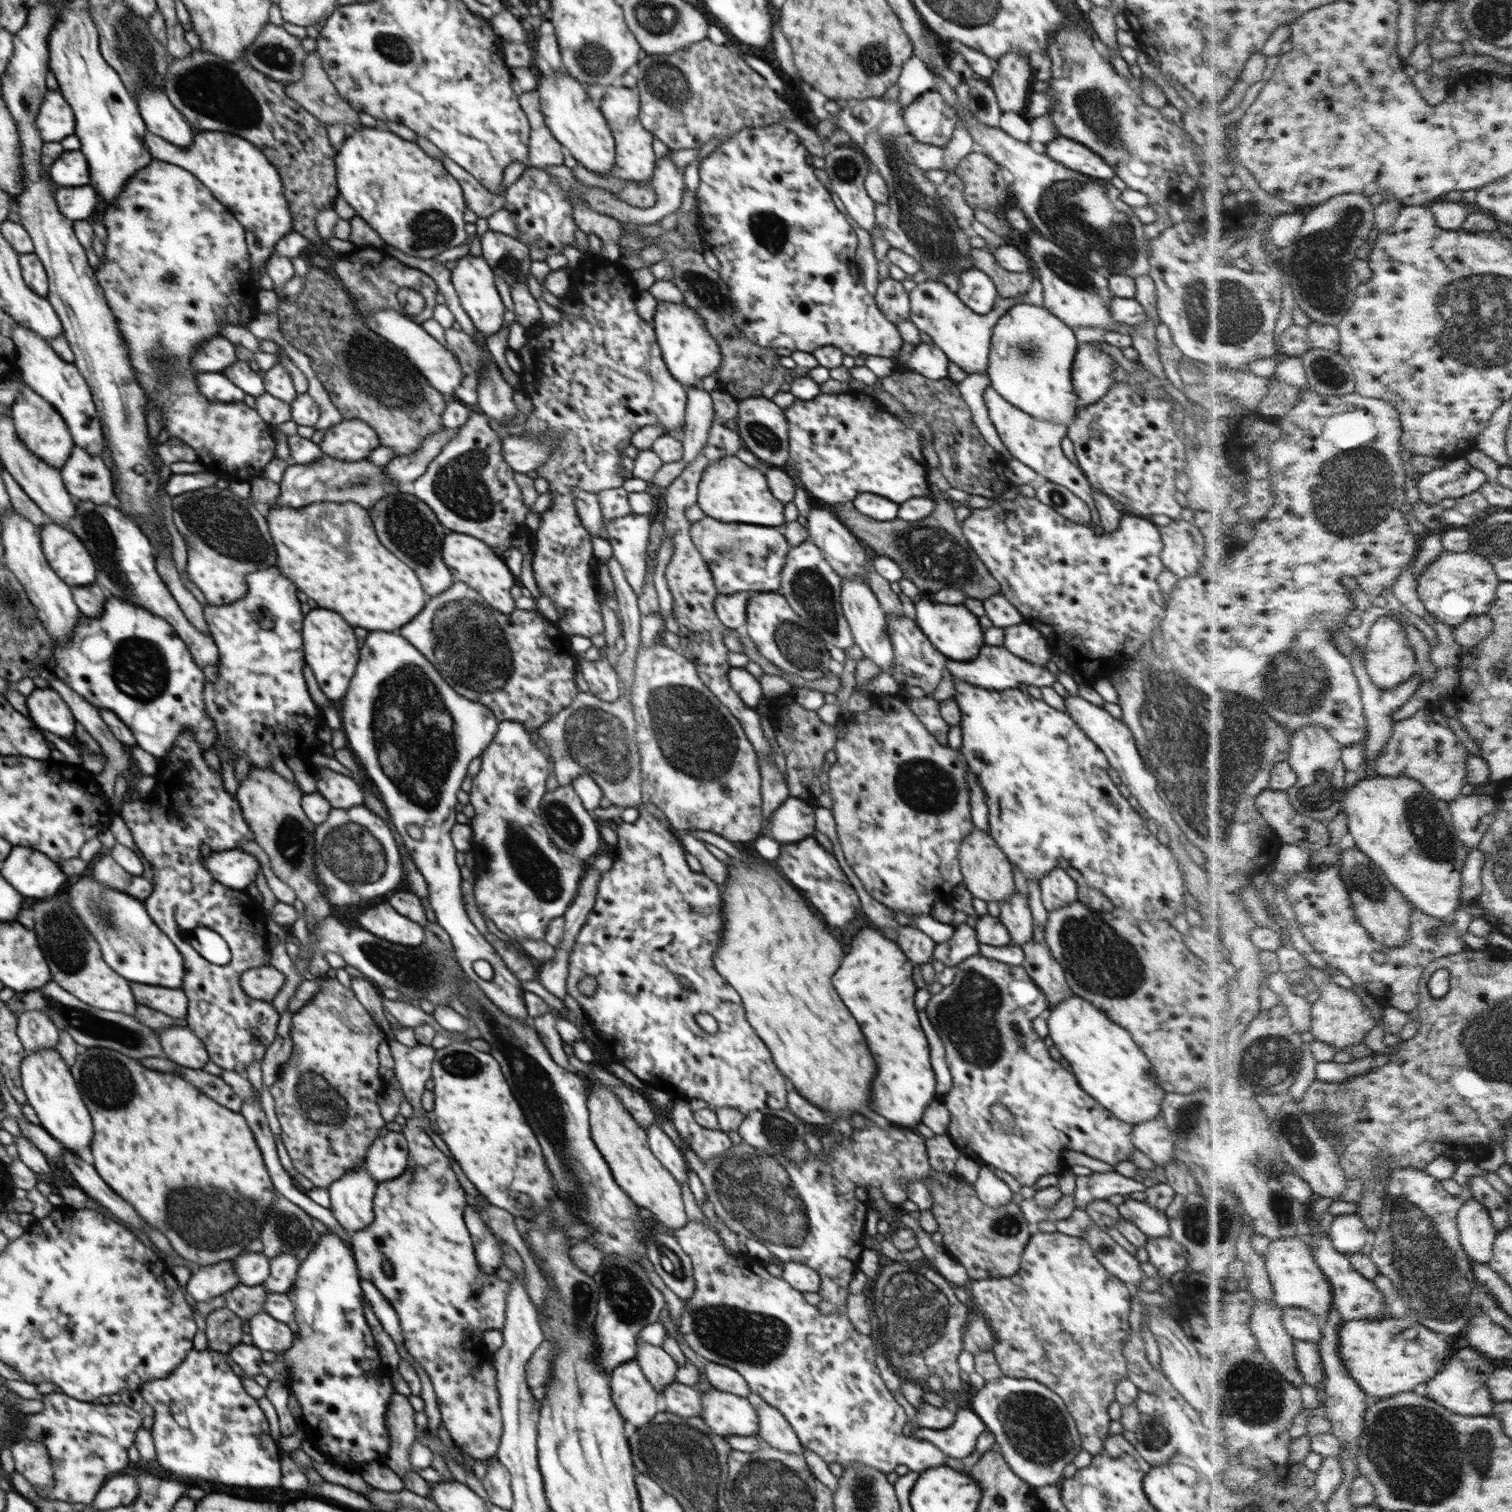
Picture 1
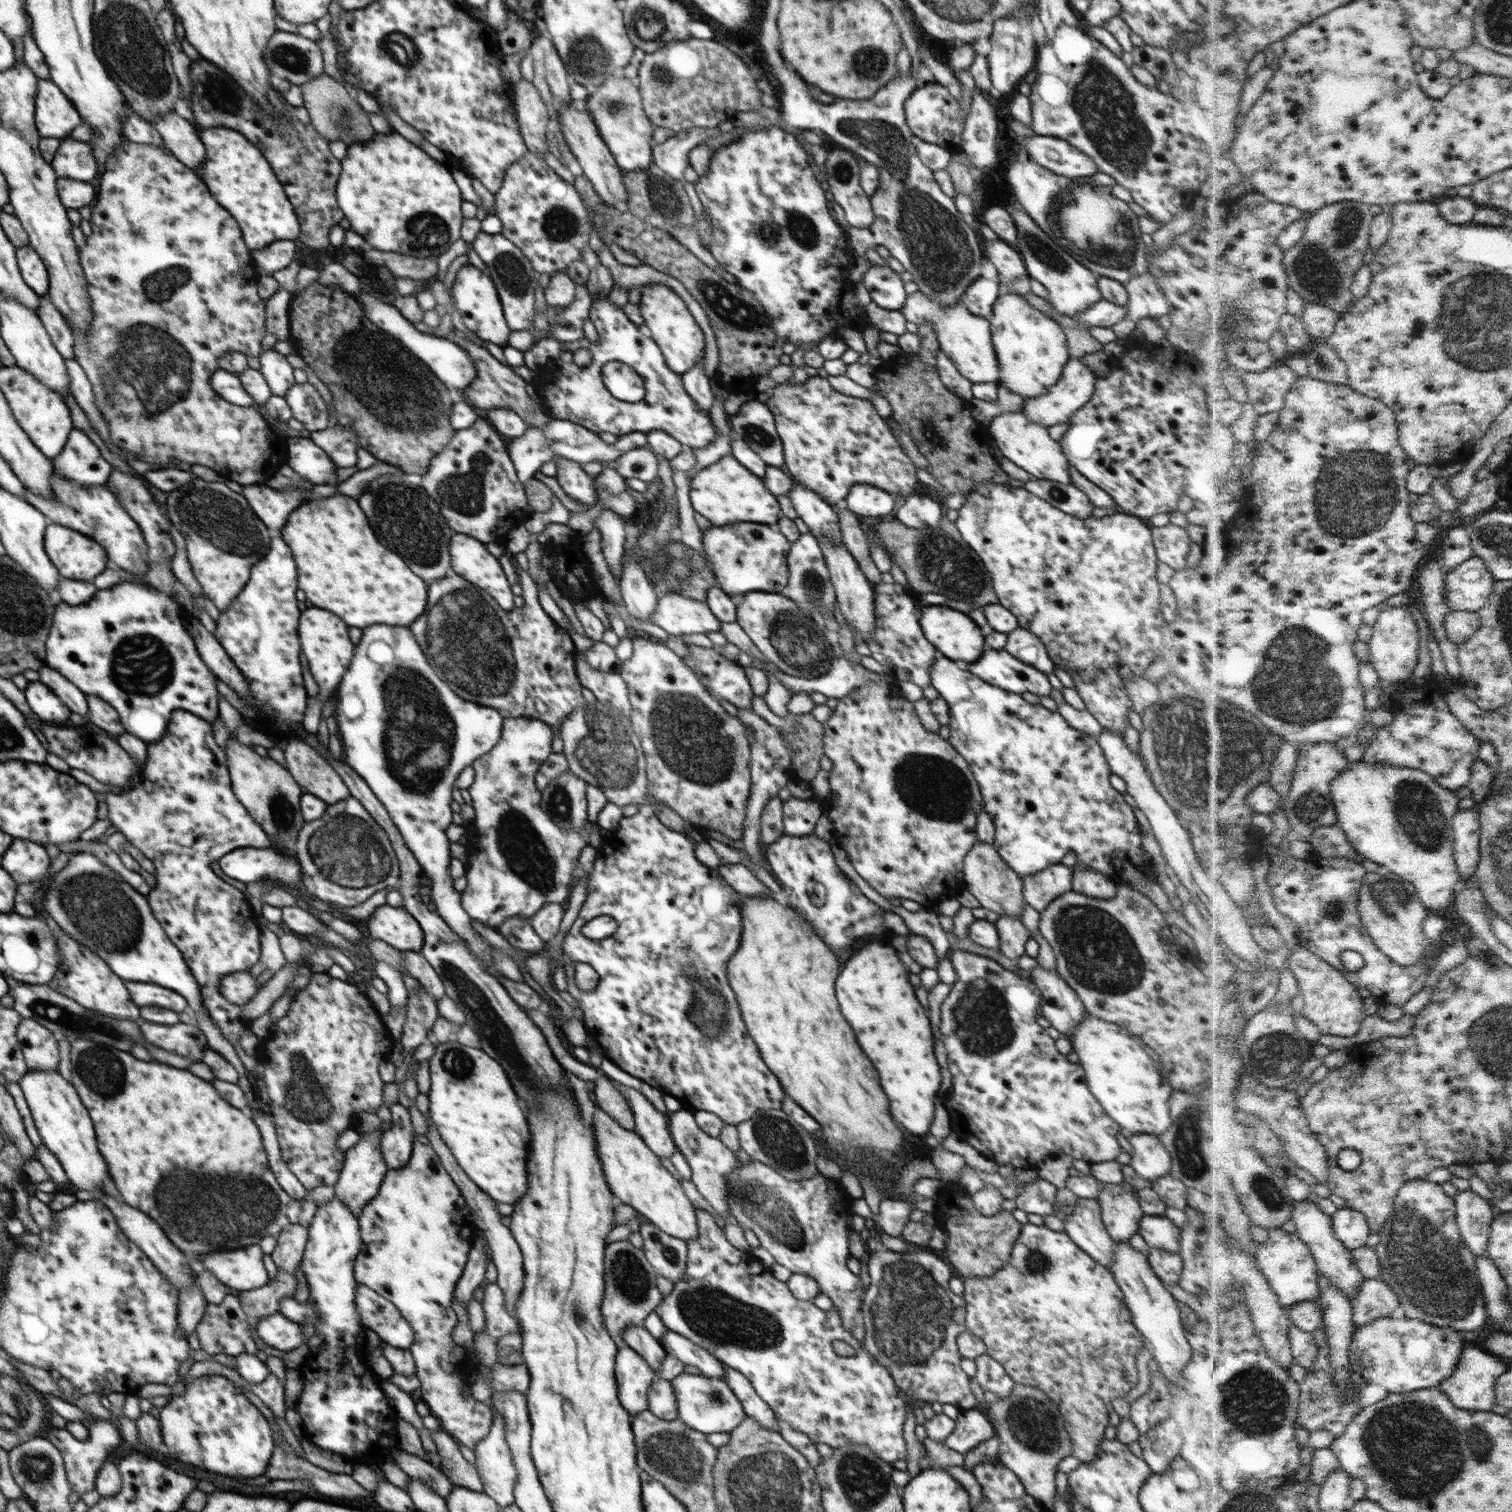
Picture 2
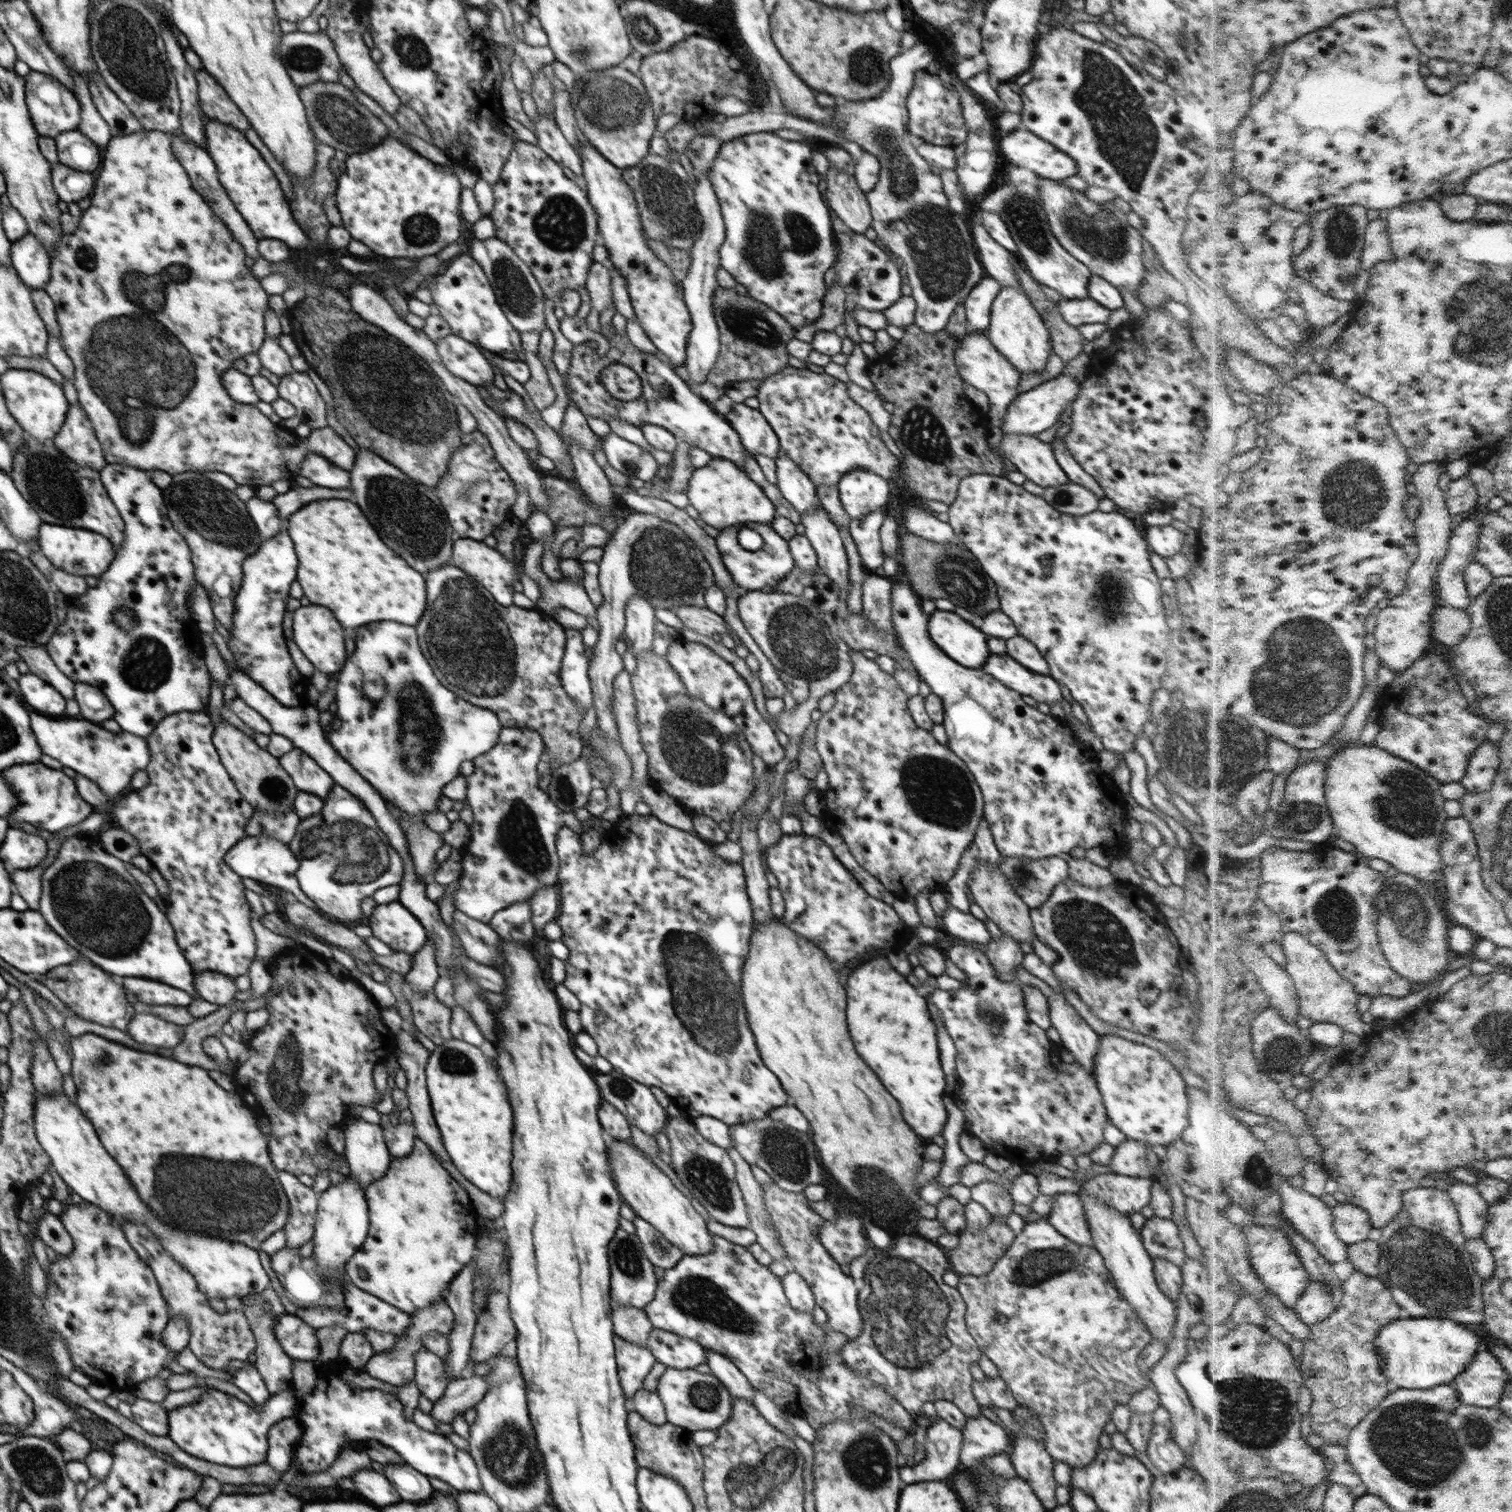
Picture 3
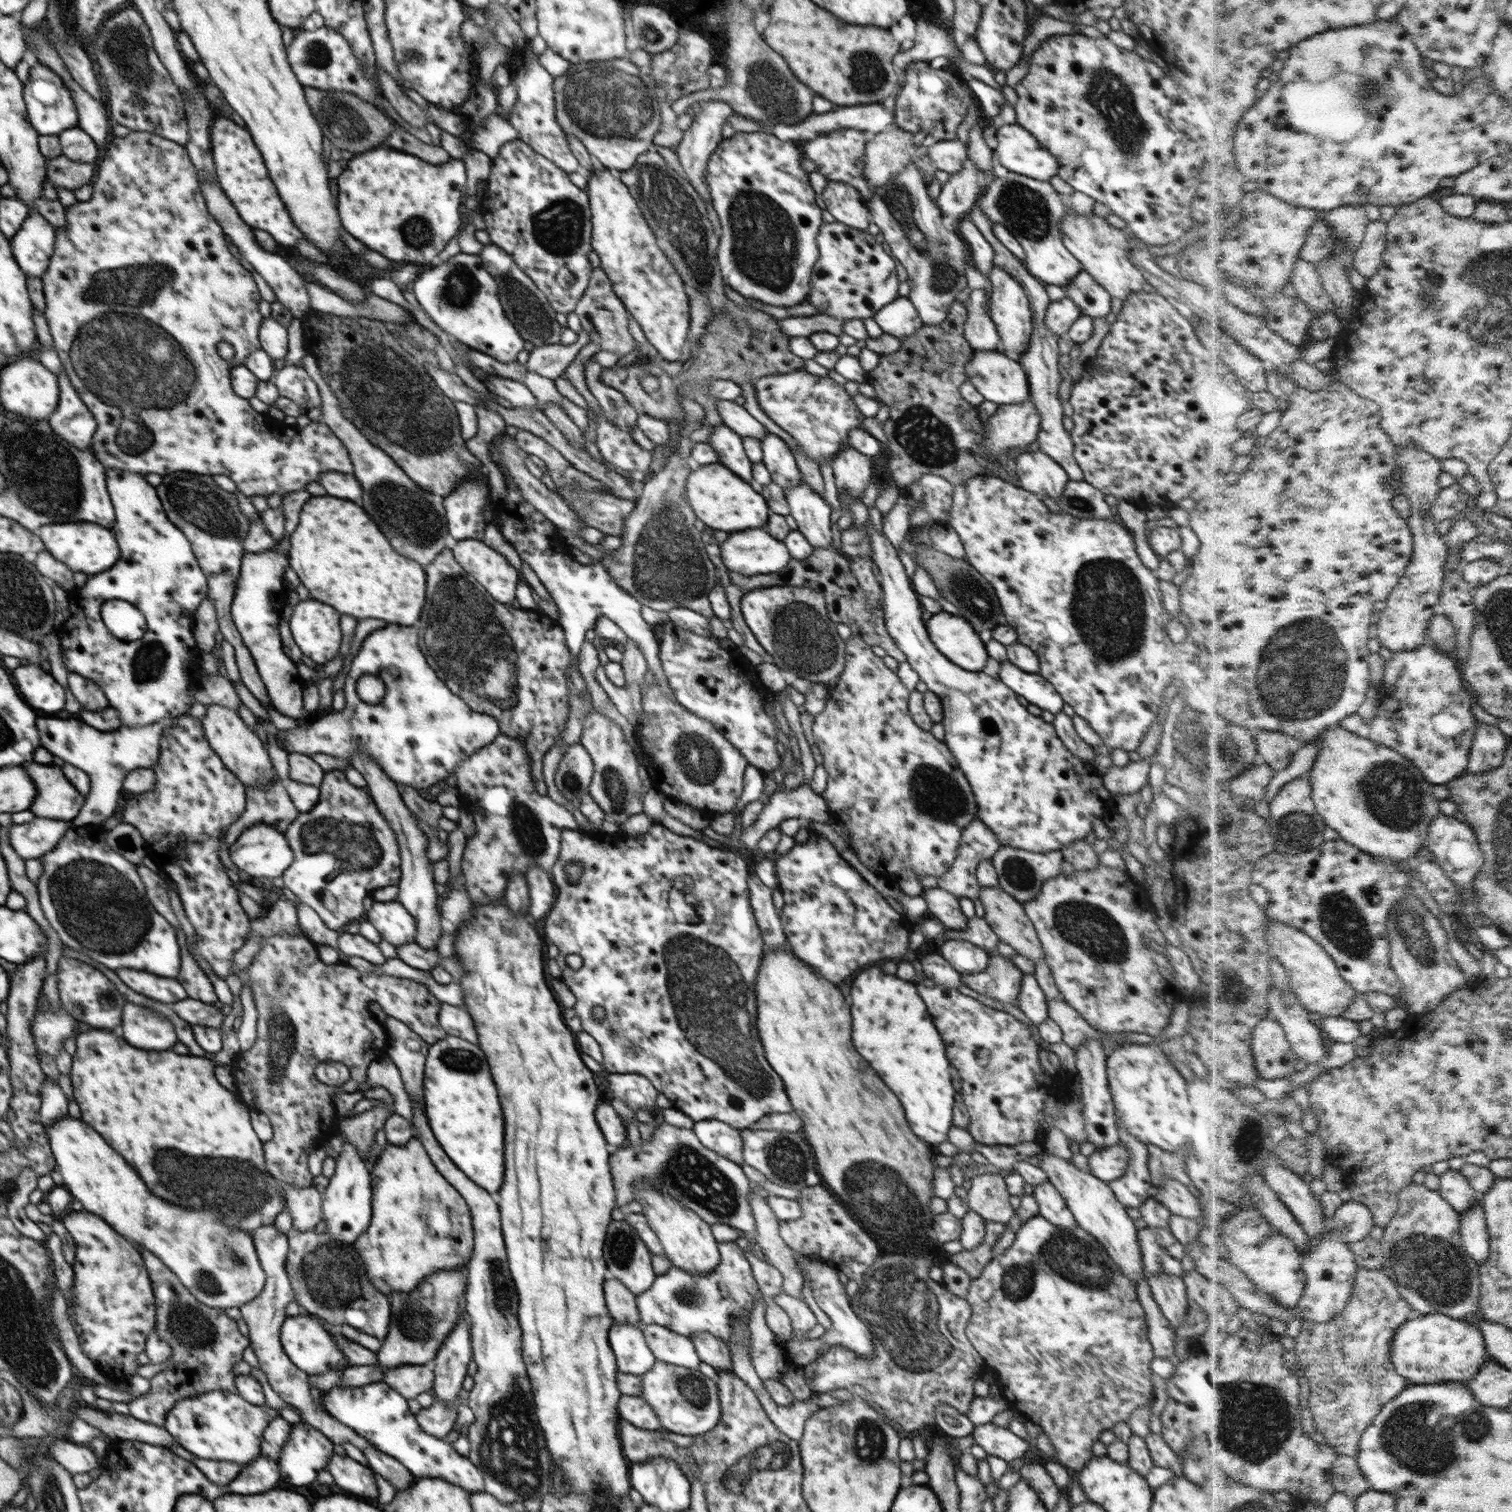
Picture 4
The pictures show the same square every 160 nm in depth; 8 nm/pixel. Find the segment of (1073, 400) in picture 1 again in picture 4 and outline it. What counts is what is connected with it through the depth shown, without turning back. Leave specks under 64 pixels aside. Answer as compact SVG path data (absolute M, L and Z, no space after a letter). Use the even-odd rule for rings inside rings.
M993 264L988 278L991 280L992 285L992 293L989 299L989 315L1000 335L1000 351L1012 360L1018 361L1027 351L1033 333L1033 312L1029 298L1019 281L1003 268L998 268Z

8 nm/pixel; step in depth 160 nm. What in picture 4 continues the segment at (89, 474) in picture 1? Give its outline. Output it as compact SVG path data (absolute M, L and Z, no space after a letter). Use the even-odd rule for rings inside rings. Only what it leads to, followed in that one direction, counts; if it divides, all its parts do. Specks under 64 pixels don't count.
M62 371L56 376L59 384L59 403L48 421L53 431L69 444L80 450L91 449L97 422L72 386L68 375Z

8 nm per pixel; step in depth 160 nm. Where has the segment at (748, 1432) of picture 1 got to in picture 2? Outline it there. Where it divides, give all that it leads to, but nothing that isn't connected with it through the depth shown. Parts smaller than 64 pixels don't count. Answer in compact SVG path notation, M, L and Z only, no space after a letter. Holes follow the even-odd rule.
M689 1373L679 1374L670 1380L676 1396L676 1408L678 1408L678 1419L684 1425L696 1432L704 1435L712 1433L730 1433L734 1431L746 1414L742 1404L734 1395L734 1391L723 1379L712 1378L704 1375L694 1375Z

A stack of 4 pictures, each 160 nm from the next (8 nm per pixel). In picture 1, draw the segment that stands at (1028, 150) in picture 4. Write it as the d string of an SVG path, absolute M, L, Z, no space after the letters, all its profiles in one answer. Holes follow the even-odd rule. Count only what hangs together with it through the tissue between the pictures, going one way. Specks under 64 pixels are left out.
M1057 136L1052 142L1046 142L1046 154L1066 168L1090 175L1105 182L1115 177L1114 168L1091 148L1070 140L1069 137Z

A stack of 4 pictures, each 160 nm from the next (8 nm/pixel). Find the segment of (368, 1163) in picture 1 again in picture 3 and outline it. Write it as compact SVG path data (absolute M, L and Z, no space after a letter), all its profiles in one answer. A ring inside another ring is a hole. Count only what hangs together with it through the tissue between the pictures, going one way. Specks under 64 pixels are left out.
M408 1109L398 1111L394 1121L382 1127L391 1156L400 1158L408 1156L413 1151L417 1136L413 1114Z

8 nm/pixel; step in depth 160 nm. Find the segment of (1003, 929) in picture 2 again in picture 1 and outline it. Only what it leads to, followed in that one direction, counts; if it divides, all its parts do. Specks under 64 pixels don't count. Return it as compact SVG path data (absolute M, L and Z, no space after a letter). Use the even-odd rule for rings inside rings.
M1016 890L1010 899L999 903L999 920L1008 930L1012 945L1022 946L1032 940L1033 918L1028 907L1028 897Z

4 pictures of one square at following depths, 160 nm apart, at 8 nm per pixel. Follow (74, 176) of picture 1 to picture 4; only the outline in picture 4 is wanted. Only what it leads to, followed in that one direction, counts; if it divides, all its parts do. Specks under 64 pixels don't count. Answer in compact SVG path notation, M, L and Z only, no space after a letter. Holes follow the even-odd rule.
M78 126L62 131L58 138L62 155L70 160L97 163L101 158L102 153L93 138Z

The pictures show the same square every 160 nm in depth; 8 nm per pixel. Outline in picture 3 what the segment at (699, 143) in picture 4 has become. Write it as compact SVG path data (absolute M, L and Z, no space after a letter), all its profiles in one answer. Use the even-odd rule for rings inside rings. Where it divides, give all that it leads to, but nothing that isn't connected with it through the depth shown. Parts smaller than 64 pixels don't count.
M701 172L696 176L698 183L693 184L695 189L695 205L701 216L702 228L698 238L690 250L692 262L687 270L686 277L680 283L683 286L683 299L690 311L693 322L691 333L688 335L686 360L684 370L690 375L692 384L702 384L707 380L709 372L714 369L720 353L719 328L713 311L713 296L718 288L716 273L720 268L719 249L725 240L725 224L708 172Z

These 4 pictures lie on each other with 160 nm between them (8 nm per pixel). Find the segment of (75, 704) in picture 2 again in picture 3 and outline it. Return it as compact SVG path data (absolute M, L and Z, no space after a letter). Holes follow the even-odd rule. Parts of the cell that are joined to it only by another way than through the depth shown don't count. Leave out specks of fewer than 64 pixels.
M21 646L17 654L28 665L30 673L51 684L66 700L75 698L75 682L54 664L45 646Z

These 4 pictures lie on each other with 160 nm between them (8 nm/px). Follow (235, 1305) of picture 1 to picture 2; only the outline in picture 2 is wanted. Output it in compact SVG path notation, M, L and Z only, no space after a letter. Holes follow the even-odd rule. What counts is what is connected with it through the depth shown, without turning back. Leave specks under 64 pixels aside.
M278 1268L277 1275L266 1286L247 1292L238 1291L237 1296L244 1312L255 1323L259 1317L267 1317L279 1312L279 1302L285 1296L293 1296L298 1279L294 1274Z

